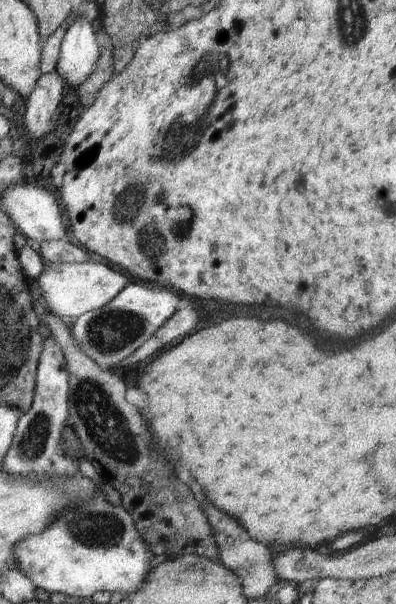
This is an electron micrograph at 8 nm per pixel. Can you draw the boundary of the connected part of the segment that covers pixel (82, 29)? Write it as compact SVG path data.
M76 17L61 41L56 70L65 86L78 87L92 73L100 57L95 22Z

